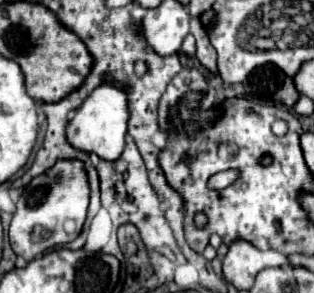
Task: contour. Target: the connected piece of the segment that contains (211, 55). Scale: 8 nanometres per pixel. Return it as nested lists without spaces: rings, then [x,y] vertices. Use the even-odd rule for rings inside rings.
[[[192,18],[190,20],[190,32],[194,34],[194,38],[196,38],[196,58],[200,60],[200,64],[208,70],[208,72],[212,72],[212,74],[216,74],[216,50],[212,48],[212,44],[210,44],[210,40],[208,40],[208,34],[206,34],[206,30],[204,30],[204,26],[202,26],[202,22],[200,20],[196,20],[196,18]]]

